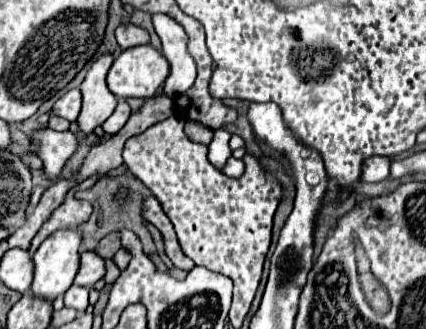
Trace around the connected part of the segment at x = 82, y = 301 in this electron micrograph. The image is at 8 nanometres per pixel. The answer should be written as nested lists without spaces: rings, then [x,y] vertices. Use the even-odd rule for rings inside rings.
[[[72,285],[70,291],[66,291],[64,295],[64,305],[70,309],[76,309],[78,313],[84,313],[88,307],[88,289]]]

